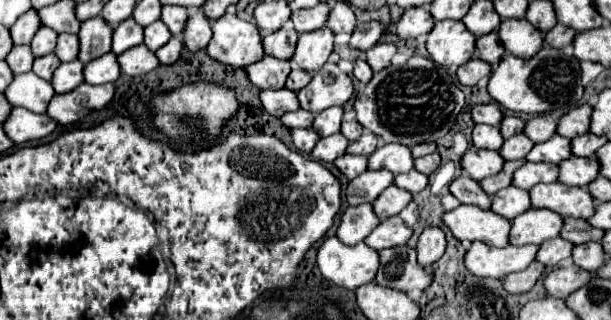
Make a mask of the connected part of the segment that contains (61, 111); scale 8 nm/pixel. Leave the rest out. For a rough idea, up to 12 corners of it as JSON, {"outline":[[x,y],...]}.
{"outline":[[81,84],[55,94],[47,114],[73,124],[83,110],[105,108],[113,84]]}

